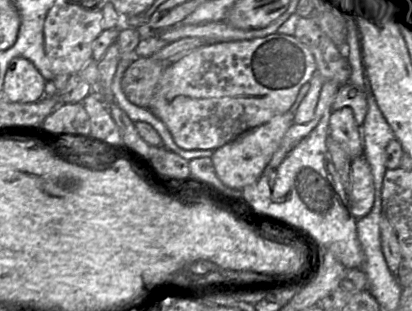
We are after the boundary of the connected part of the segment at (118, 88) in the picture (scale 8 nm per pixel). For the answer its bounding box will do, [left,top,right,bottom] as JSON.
[112,59,215,161]

